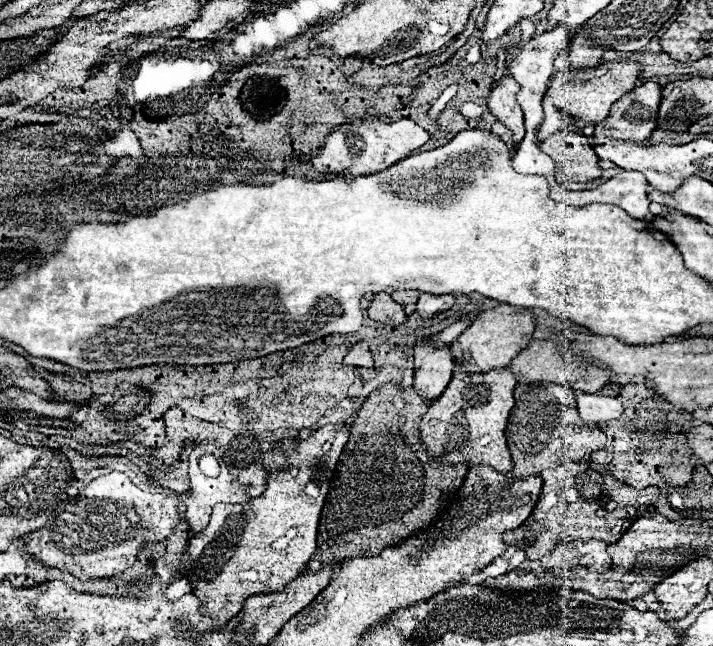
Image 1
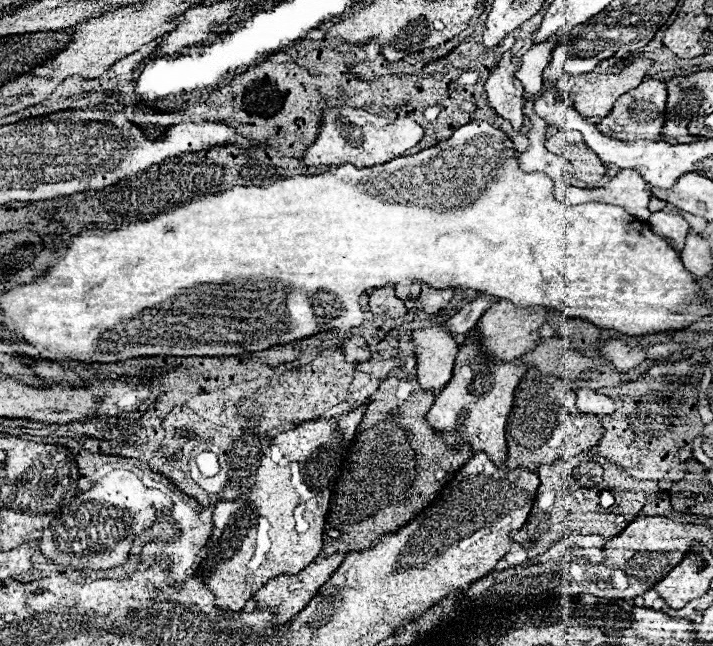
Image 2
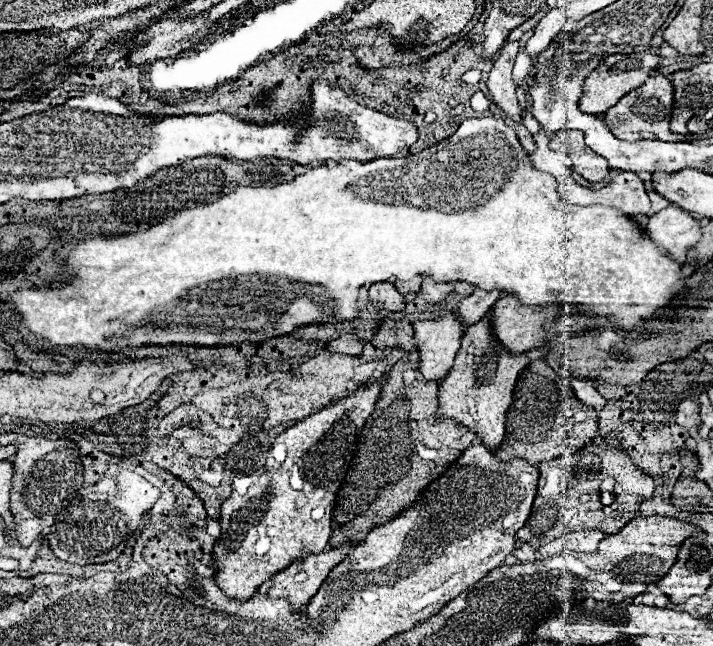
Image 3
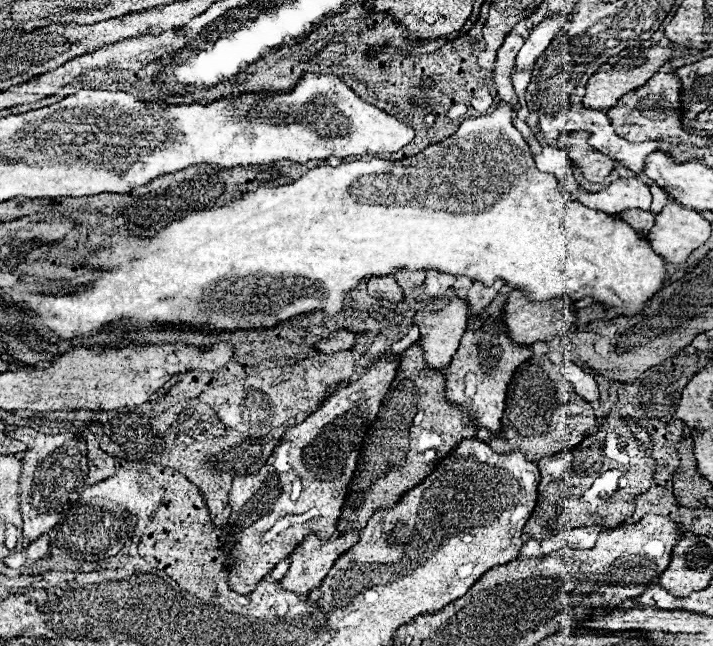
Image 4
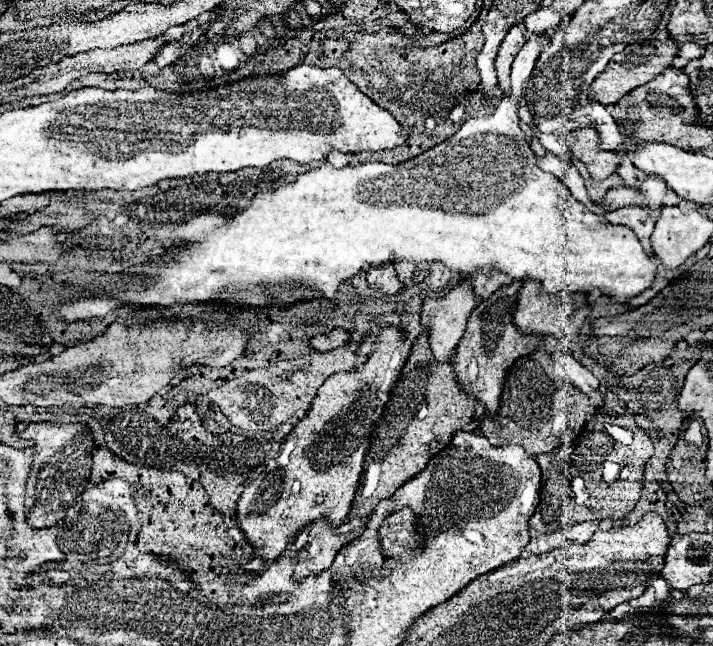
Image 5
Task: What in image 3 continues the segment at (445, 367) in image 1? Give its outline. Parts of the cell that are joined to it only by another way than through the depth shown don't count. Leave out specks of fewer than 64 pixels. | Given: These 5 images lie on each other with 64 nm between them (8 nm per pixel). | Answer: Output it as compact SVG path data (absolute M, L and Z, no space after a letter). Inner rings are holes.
M456 312L438 320L414 322L416 346L420 352L420 372L426 380L442 380L452 368L454 356L460 350L464 324Z

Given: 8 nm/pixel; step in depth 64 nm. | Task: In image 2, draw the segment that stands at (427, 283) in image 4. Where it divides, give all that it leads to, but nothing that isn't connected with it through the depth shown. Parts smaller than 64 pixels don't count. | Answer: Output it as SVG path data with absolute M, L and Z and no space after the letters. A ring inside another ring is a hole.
M422 284L422 292L420 292L420 300L422 300L422 308L426 312L438 312L440 308L446 308L448 302L452 300L452 288L446 290L434 290L426 284Z

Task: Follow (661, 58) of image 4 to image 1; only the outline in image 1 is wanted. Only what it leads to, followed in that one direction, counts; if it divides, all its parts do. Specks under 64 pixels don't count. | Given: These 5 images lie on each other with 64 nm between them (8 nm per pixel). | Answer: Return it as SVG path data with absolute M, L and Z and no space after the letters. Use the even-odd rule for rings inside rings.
M604 62L590 70L562 70L556 74L550 90L546 92L552 96L552 102L558 110L572 114L582 124L598 124L606 118L610 106L620 100L626 92L636 88L636 82L640 80L644 66L640 62Z

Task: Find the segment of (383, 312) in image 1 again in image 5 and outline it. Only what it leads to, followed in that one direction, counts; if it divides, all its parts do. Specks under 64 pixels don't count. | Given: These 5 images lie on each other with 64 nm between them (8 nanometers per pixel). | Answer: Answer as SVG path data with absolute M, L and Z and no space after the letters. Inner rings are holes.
M390 262L382 266L370 266L368 284L384 294L398 294L402 290L402 282L396 278L396 270Z

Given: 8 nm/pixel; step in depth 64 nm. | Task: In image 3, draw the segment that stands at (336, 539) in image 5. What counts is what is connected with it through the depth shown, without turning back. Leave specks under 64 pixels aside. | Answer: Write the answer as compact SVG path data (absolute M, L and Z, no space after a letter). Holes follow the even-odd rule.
M346 542L338 548L330 548L320 554L306 552L298 562L276 574L268 596L286 596L296 610L302 608L318 592L330 570L338 562L342 562L342 558L346 558L350 550L352 542Z

